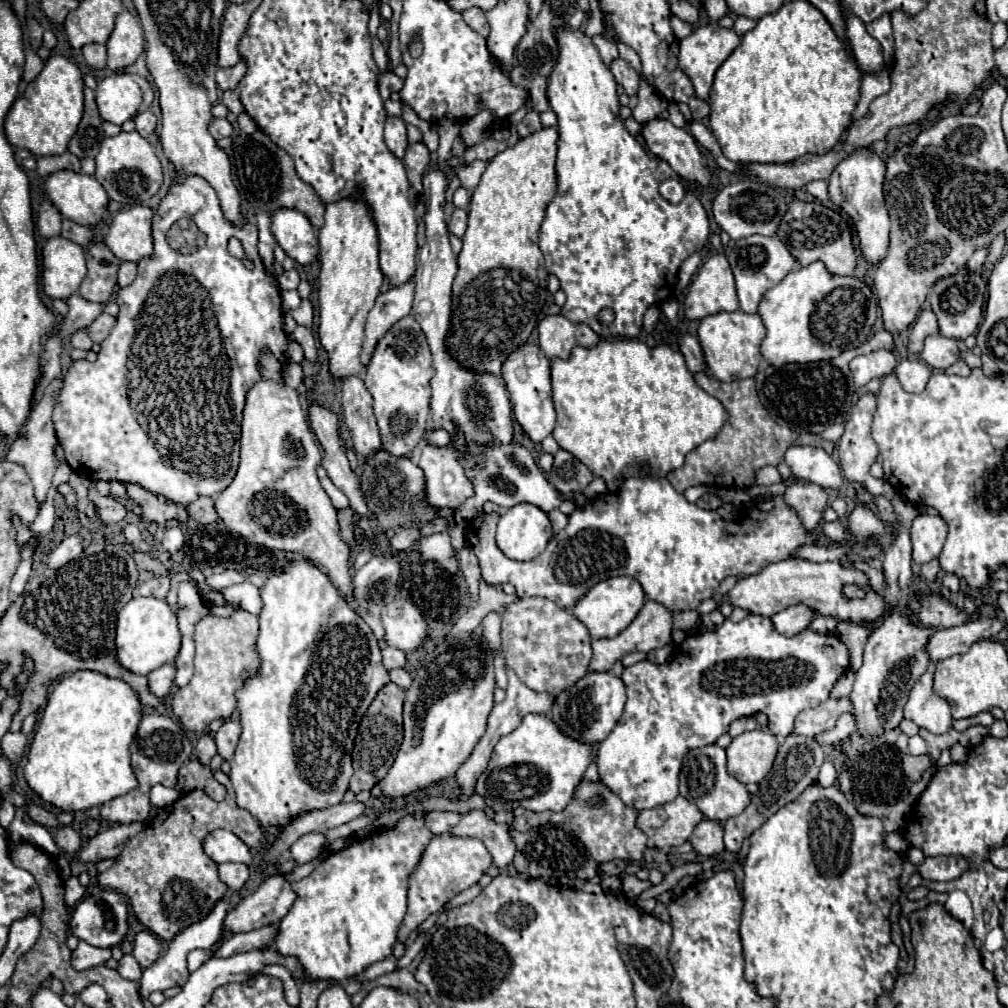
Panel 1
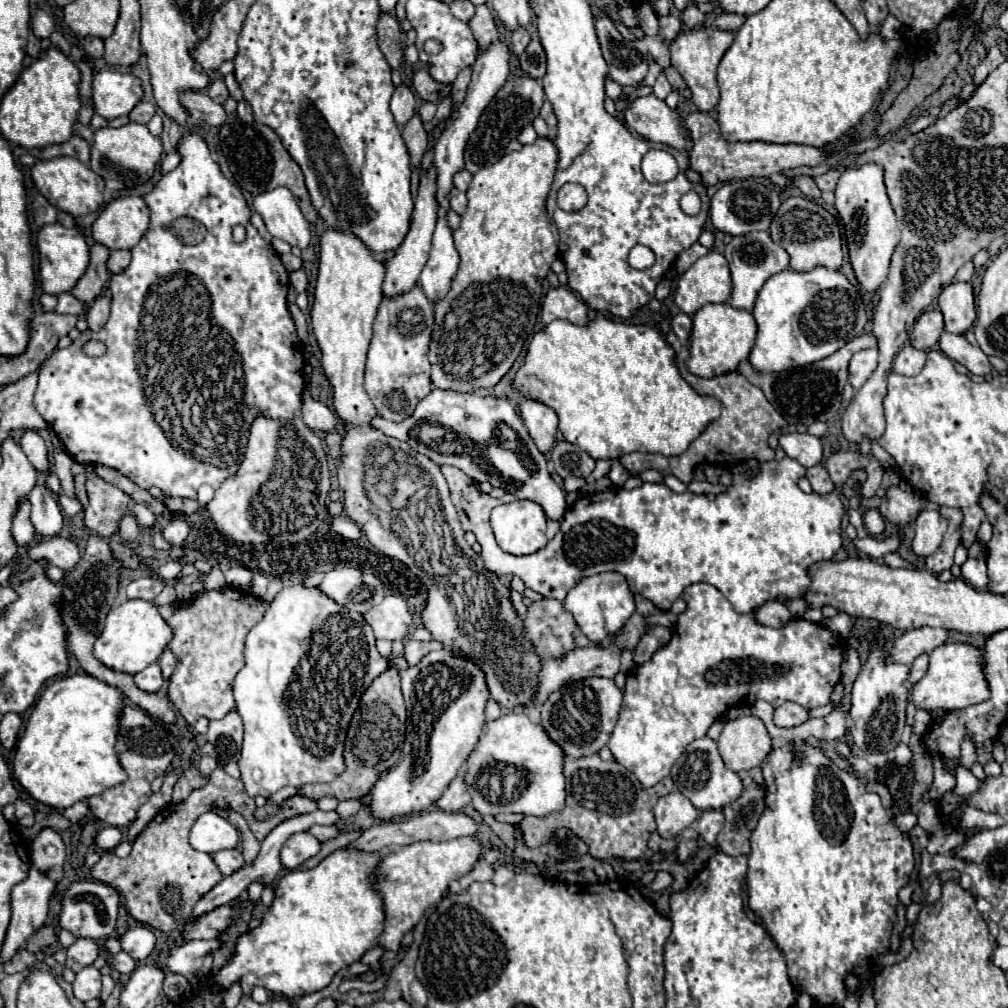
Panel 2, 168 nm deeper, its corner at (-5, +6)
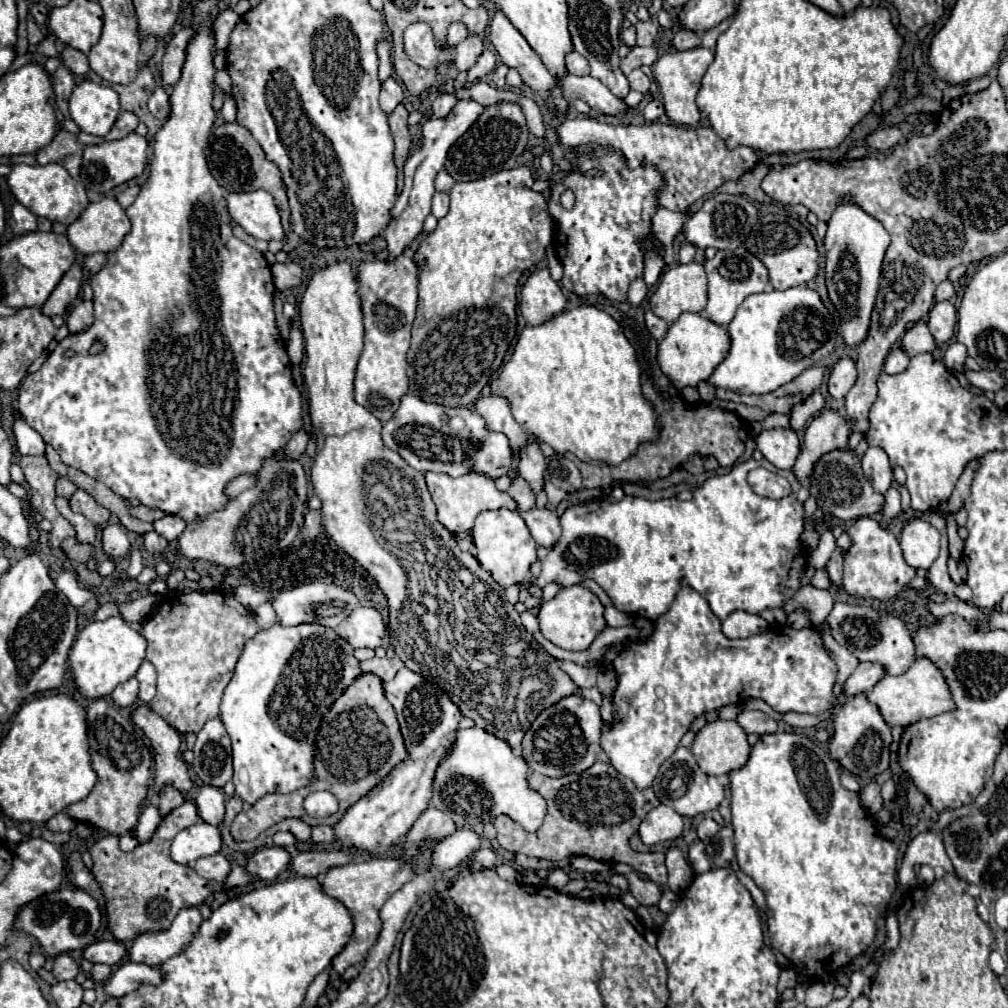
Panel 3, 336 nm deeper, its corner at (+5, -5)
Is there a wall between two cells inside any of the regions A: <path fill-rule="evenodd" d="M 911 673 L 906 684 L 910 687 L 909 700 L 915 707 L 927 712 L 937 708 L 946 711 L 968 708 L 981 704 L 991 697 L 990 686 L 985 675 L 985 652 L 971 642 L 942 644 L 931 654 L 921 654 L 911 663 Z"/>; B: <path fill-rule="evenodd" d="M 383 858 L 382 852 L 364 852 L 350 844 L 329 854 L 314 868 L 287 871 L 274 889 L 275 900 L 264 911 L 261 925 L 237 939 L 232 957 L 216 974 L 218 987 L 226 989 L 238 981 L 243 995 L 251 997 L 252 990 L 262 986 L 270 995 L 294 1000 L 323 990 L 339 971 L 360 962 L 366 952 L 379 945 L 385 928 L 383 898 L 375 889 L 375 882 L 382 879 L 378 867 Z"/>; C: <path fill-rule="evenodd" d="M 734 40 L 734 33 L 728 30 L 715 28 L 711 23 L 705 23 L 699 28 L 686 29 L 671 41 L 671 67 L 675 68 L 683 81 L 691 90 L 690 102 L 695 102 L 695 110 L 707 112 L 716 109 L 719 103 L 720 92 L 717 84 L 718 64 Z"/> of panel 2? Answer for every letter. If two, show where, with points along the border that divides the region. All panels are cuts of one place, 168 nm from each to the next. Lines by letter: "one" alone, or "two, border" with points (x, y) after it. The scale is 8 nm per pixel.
A: two, border (929, 655), (926, 672), (910, 688)
B: one
C: one

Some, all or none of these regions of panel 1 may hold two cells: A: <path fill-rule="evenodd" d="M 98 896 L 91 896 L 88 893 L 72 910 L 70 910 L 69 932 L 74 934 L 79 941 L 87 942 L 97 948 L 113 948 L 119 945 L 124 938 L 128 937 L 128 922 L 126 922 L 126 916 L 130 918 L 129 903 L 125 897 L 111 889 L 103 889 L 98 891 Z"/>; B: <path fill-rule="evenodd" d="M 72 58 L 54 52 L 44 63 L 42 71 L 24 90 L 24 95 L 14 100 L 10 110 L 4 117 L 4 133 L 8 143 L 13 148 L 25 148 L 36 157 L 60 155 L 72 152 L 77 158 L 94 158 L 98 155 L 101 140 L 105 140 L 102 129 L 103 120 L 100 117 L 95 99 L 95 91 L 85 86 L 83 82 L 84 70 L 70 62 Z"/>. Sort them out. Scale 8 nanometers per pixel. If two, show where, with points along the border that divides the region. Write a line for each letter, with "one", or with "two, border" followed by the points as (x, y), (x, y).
A: one
B: two, border (85, 86), (82, 89), (82, 115), (75, 132), (67, 143), (67, 150)

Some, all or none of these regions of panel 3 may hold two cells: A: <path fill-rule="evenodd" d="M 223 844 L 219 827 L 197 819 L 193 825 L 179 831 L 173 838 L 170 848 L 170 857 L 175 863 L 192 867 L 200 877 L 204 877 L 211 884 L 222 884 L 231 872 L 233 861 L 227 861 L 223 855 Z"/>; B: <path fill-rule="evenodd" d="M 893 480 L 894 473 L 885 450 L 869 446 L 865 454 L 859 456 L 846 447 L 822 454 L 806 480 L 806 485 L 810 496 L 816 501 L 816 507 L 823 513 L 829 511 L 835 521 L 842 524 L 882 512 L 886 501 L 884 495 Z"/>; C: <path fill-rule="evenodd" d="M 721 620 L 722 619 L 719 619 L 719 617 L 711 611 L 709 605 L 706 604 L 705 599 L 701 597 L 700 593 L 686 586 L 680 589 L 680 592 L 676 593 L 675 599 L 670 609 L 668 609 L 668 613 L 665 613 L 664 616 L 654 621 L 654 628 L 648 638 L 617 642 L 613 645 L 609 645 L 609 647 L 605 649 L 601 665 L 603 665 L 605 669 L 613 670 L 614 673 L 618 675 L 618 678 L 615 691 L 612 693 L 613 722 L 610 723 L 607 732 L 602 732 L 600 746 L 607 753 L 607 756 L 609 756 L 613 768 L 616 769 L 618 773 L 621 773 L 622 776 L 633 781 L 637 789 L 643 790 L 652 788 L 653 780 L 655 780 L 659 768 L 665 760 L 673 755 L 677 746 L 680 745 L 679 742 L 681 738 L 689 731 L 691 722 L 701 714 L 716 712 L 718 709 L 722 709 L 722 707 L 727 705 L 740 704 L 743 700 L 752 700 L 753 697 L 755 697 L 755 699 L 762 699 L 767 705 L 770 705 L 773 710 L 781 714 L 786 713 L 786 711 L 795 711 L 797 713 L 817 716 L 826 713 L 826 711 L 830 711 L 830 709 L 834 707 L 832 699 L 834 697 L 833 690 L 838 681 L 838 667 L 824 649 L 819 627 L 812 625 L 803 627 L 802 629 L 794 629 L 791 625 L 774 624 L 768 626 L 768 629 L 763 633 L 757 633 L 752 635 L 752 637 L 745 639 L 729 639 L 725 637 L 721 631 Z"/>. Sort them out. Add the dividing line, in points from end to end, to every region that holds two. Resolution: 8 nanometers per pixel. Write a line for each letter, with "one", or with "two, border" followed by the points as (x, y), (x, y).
A: two, border (222, 851), (201, 856), (191, 866)
B: two, border (862, 456), (860, 461), (862, 471), (872, 486), (883, 495)
C: one

